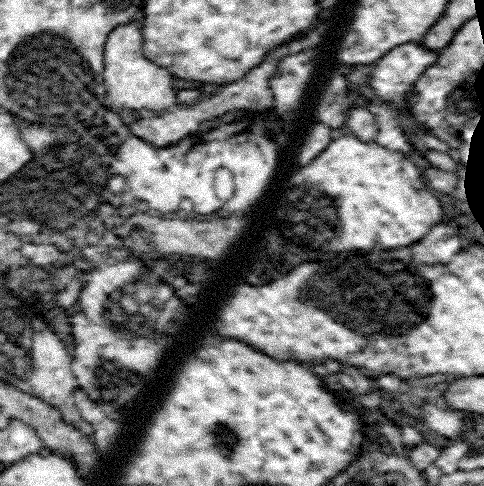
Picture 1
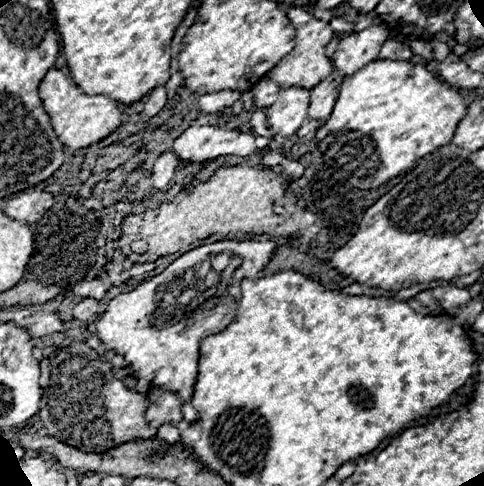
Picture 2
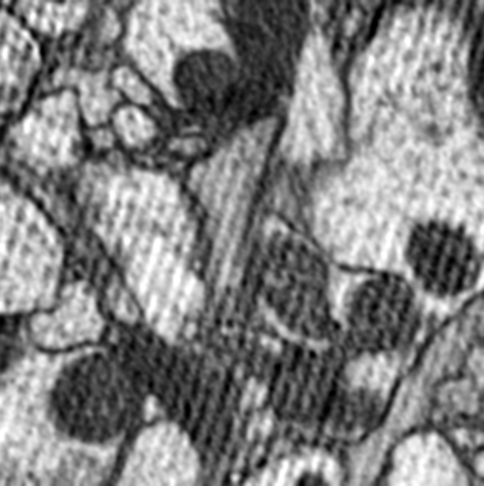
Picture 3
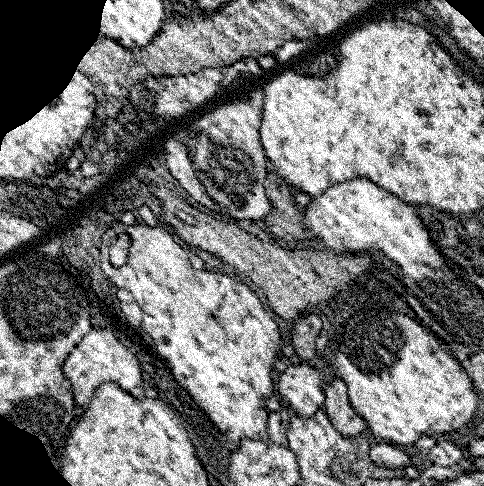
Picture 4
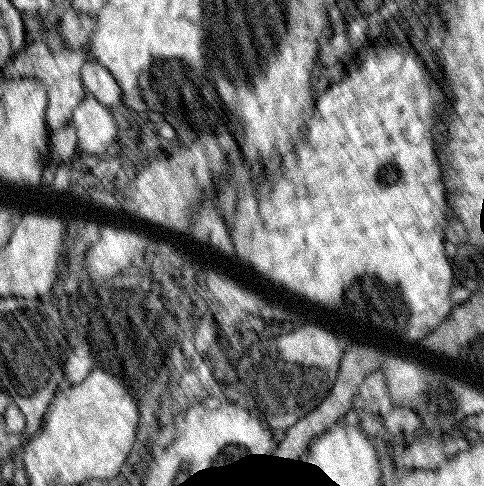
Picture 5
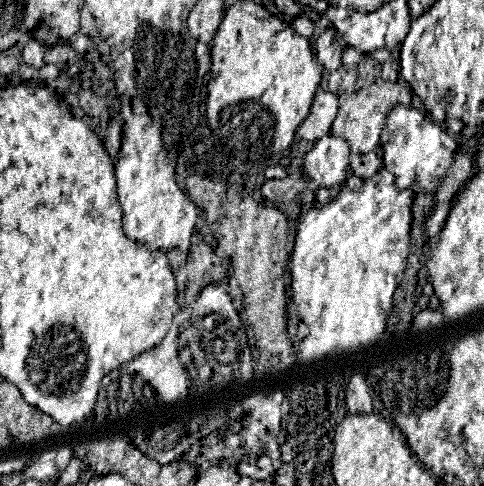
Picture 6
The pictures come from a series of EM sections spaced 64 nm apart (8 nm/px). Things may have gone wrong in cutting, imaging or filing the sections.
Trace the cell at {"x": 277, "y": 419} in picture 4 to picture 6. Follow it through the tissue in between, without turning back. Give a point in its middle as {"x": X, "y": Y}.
{"x": 365, "y": 166}

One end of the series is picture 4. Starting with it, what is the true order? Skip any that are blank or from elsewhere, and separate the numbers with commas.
4, 6, 3, 1, 5, 2

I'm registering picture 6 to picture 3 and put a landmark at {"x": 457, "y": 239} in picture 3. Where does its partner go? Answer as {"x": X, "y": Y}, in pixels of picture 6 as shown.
{"x": 41, "y": 347}

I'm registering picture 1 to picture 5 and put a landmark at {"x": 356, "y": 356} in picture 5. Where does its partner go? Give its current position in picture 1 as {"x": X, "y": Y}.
{"x": 50, "y": 415}

